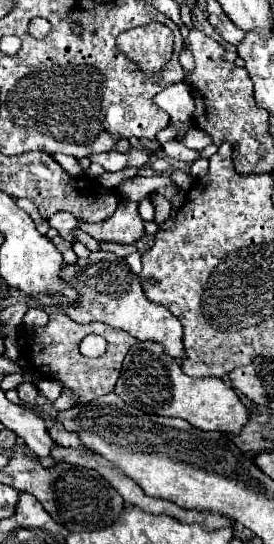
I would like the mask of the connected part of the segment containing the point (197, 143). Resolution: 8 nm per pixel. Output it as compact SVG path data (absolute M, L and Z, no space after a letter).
M190 127L182 143L184 143L186 147L190 147L190 149L202 151L206 145L210 145L210 143L212 143L212 137L210 137L206 131L198 129L198 127Z

